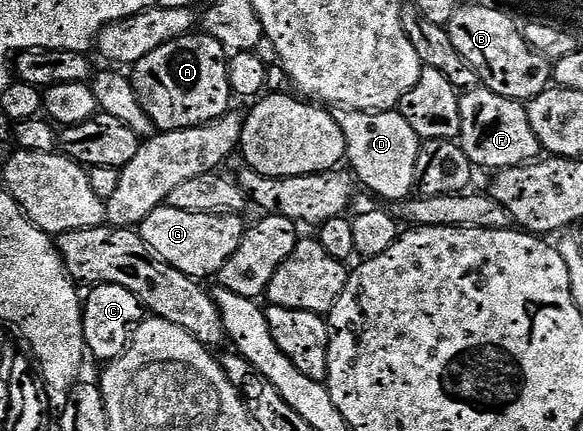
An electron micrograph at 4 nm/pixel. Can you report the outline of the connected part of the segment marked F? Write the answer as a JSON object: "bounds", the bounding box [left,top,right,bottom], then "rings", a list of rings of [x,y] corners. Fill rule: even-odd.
{"bounds":[460,88,543,172],"rings":[[[485,88],[472,89],[472,96],[468,97],[470,97],[470,106],[460,97],[462,121],[460,145],[468,156],[471,167],[487,166],[490,172],[497,172],[507,170],[510,166],[533,162],[543,153],[536,132],[532,132],[530,111],[523,103],[505,98]]]}

